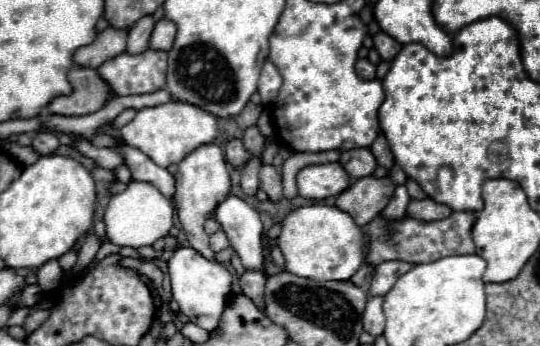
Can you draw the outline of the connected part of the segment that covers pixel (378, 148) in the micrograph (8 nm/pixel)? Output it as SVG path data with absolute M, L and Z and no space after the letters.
M382 132L378 134L378 138L374 140L374 144L372 144L370 148L372 148L372 154L376 156L378 164L390 170L390 168L392 168L392 164L394 164L394 158L392 158L392 152L390 152L388 142L386 142L386 138L384 138L384 134L382 134Z

